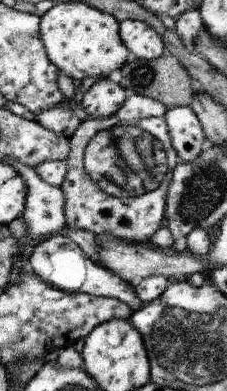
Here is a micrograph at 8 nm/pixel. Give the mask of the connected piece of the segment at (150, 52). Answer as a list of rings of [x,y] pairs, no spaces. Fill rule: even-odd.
[[[142,20],[120,21],[120,34],[126,47],[138,58],[153,60],[166,53],[162,35]]]

